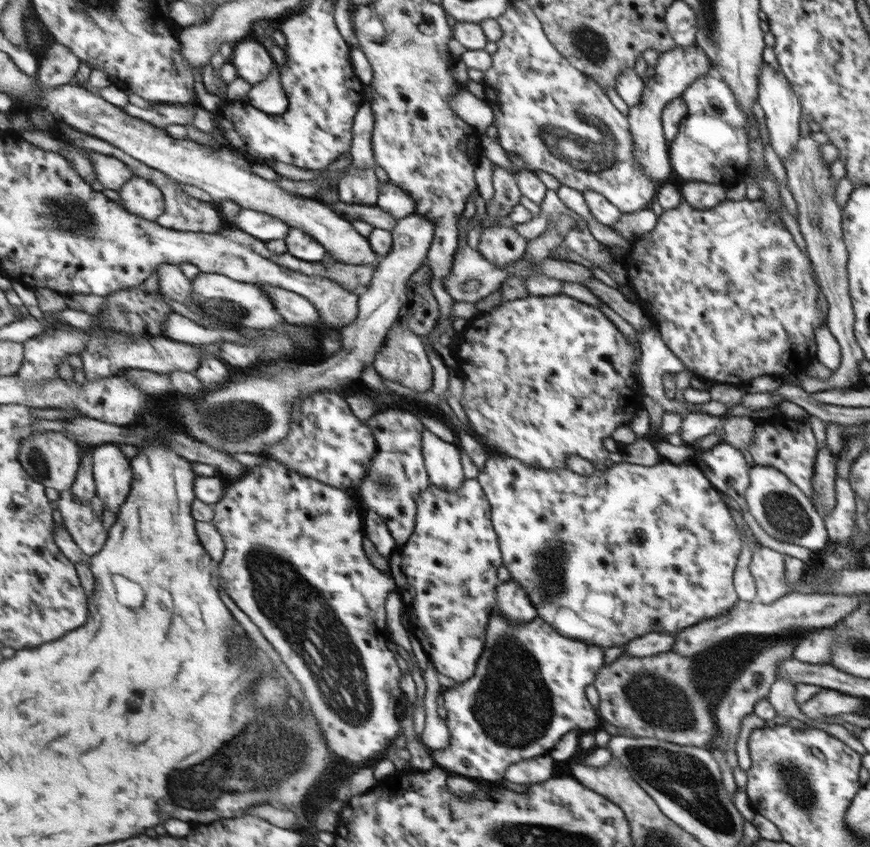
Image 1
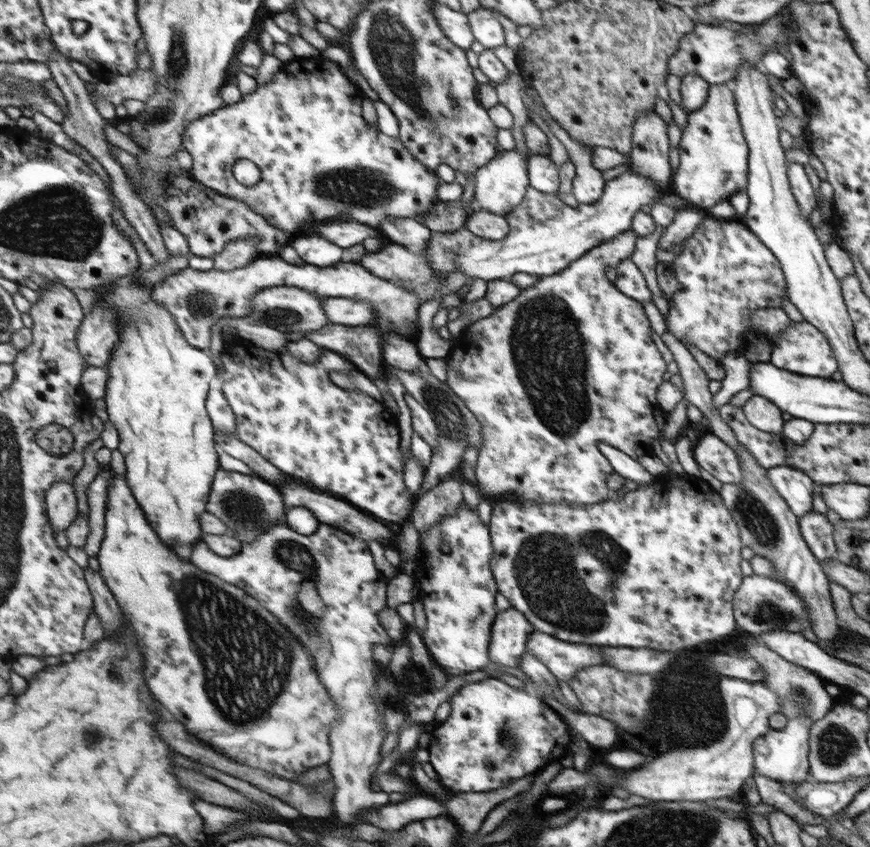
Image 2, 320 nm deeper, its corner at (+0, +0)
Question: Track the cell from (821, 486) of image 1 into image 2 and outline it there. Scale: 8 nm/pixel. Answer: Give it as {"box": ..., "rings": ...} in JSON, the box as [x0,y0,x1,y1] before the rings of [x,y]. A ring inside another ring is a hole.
{"box":[797,510,836,561],"rings":[[[810,510],[797,518],[801,538],[818,561],[834,558],[836,550],[832,539],[833,525],[825,515]]]}

